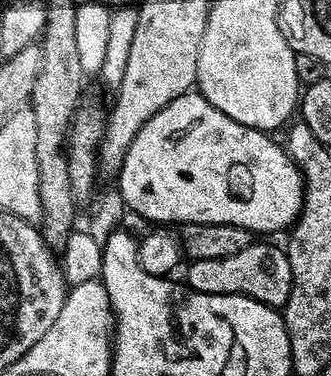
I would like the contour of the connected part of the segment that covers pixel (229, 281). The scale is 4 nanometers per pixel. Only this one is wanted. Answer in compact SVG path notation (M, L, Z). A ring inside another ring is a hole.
M252 241L249 249L240 249L230 257L193 259L186 265L188 266L186 286L193 288L197 293L244 295L276 309L282 309L289 301L293 273L289 269L287 252L282 246L274 247L271 243Z

